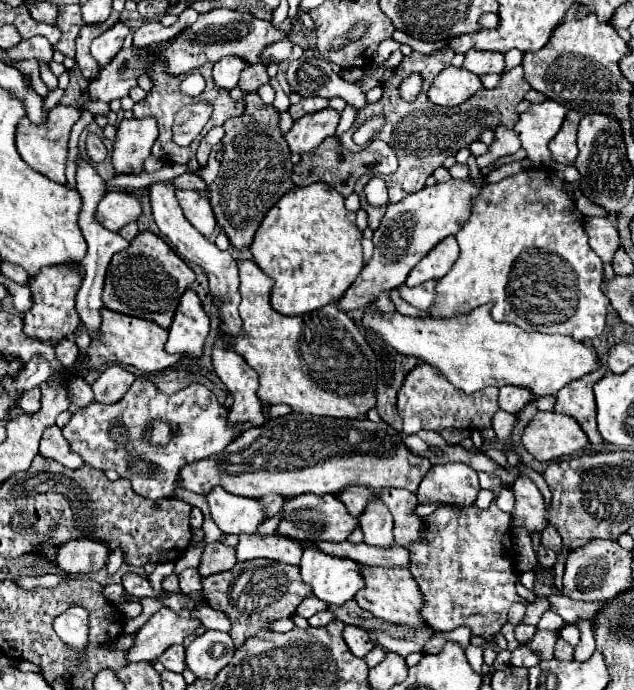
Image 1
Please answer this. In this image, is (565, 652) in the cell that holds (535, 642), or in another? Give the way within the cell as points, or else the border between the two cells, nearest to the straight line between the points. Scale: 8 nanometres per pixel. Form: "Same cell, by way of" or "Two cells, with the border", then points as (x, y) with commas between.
Two cells, with the border (554, 658), (554, 645), (556, 644), (558, 637), (562, 635)

